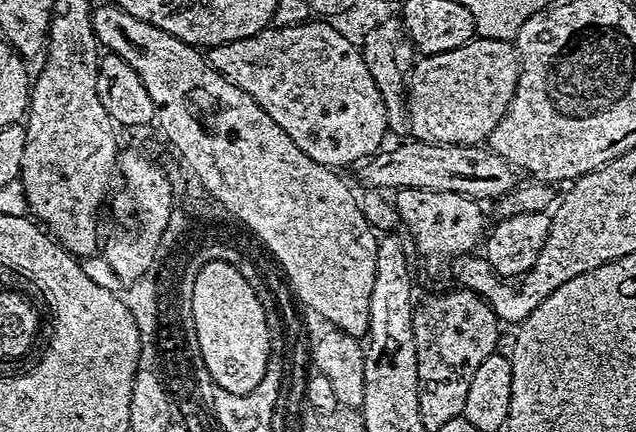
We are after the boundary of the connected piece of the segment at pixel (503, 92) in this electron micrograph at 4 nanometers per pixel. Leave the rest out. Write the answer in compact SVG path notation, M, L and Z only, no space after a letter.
M476 36L459 48L449 52L437 52L420 57L412 65L405 83L407 103L407 130L412 139L421 142L444 142L445 144L465 144L473 146L486 143L487 138L497 128L501 116L509 108L519 82L519 56L510 41L502 42L499 36Z

